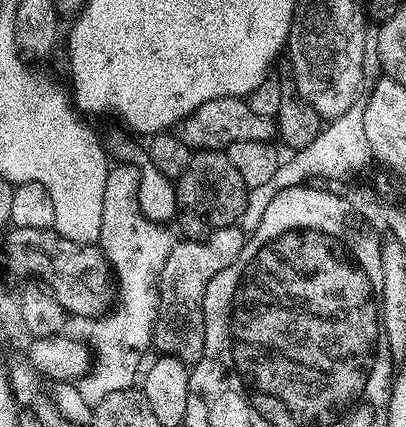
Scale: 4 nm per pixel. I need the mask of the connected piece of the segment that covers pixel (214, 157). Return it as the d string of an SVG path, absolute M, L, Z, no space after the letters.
M195 150L191 153L191 161L184 172L174 181L176 192L176 208L174 219L179 220L179 228L184 237L201 240L204 236L215 232L219 228L230 228L240 219L246 208L247 183L237 174L233 162L229 162L226 151L223 150Z

